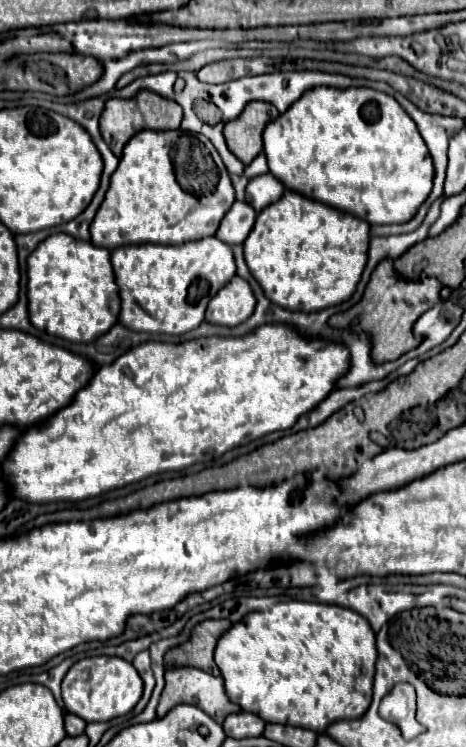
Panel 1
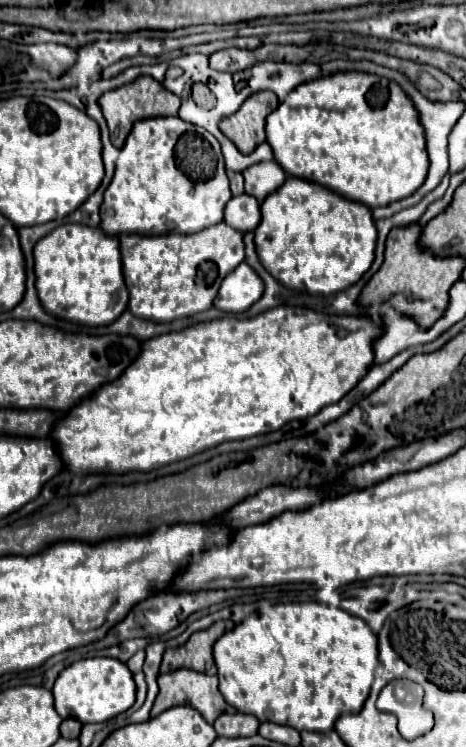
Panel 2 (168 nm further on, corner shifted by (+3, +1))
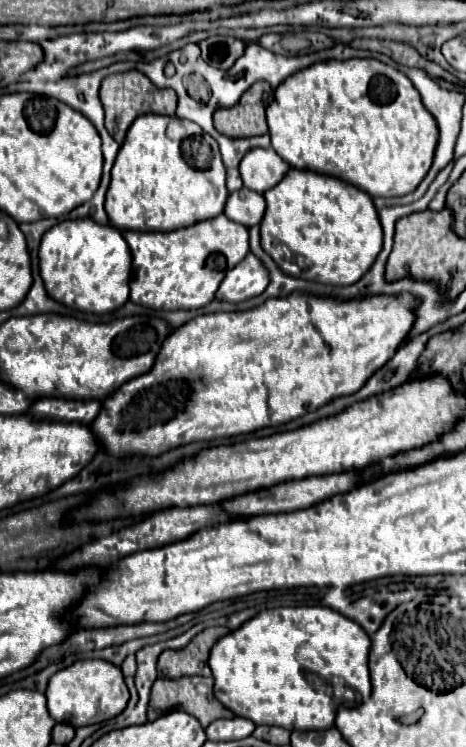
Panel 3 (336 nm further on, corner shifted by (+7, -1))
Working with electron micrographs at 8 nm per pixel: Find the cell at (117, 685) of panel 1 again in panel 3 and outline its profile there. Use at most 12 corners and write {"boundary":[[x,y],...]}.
{"boundary":[[107,660],[51,676],[47,708],[75,728],[121,714],[129,690]]}

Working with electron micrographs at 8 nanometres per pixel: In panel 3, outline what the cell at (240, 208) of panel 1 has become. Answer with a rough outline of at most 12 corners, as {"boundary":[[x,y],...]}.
{"boundary":[[253,190],[229,194],[225,216],[251,228],[265,214],[265,200]]}

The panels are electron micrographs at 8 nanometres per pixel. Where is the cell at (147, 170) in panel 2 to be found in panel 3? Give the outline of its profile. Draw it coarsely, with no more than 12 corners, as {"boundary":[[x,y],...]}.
{"boundary":[[139,116],[105,198],[119,230],[177,230],[229,196],[215,142],[191,168],[169,116]]}

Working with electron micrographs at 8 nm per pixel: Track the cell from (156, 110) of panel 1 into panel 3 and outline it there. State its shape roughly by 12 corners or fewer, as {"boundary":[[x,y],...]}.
{"boundary":[[139,70],[101,84],[105,128],[123,144],[143,114],[175,116],[177,94]]}

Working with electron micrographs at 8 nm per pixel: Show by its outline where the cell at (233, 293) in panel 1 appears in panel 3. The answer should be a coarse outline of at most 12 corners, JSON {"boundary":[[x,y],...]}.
{"boundary":[[247,254],[217,290],[221,302],[259,296],[269,274],[259,258]]}

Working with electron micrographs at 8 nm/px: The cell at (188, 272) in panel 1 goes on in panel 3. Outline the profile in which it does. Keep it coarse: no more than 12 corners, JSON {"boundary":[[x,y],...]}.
{"boundary":[[225,214],[173,232],[123,230],[131,302],[207,306],[249,254]]}

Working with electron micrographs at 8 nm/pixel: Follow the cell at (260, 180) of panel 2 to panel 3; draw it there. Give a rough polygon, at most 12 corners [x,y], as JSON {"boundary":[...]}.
{"boundary":[[273,148],[249,150],[239,164],[243,186],[267,192],[289,164]]}

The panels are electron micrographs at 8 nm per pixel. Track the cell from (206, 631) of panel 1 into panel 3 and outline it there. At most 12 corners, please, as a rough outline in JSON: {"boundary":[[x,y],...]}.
{"boundary":[[227,626],[205,628],[185,648],[165,650],[165,678],[211,676],[209,650]]}

